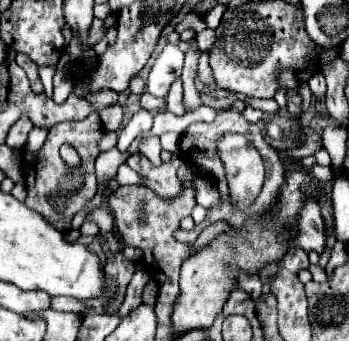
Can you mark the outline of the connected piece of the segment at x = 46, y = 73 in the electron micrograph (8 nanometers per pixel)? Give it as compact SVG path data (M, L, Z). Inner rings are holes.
M41 67L41 69L39 69L41 83L43 83L43 93L49 95L49 97L51 97L51 93L53 93L53 71L55 71L55 69L51 69L51 67Z

